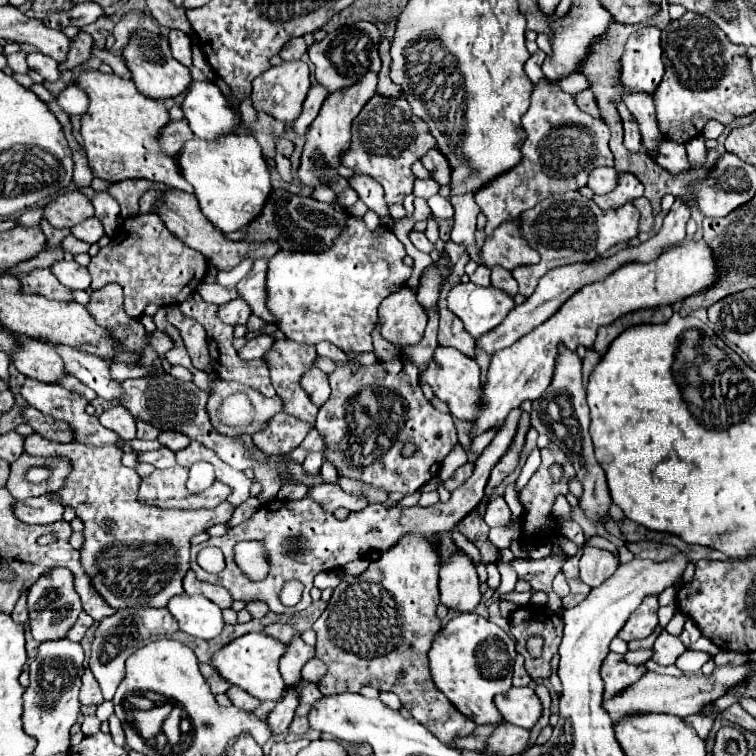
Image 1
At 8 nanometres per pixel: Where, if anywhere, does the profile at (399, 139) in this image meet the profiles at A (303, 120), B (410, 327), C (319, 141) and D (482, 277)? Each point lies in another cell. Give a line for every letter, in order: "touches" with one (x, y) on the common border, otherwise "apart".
A: apart
B: apart
C: touches (350, 127)
D: apart

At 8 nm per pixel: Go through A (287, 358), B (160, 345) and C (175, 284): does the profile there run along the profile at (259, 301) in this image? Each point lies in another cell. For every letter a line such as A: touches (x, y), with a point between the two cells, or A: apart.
A: apart
B: apart
C: apart

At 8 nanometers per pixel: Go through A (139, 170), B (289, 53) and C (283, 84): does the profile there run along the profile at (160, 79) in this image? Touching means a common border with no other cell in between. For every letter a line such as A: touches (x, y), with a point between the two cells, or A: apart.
A: touches (146, 95)
B: apart
C: apart

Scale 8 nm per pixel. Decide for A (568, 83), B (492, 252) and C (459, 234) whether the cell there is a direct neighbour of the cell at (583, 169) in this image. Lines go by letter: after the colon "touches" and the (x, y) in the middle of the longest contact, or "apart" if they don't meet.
A: touches (563, 90)
B: touches (501, 223)
C: touches (477, 203)

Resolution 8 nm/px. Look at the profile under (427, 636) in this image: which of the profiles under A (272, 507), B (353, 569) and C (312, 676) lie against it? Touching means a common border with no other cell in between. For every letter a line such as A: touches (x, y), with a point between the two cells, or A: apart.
A: touches (406, 535)
B: touches (364, 571)
C: touches (326, 668)

